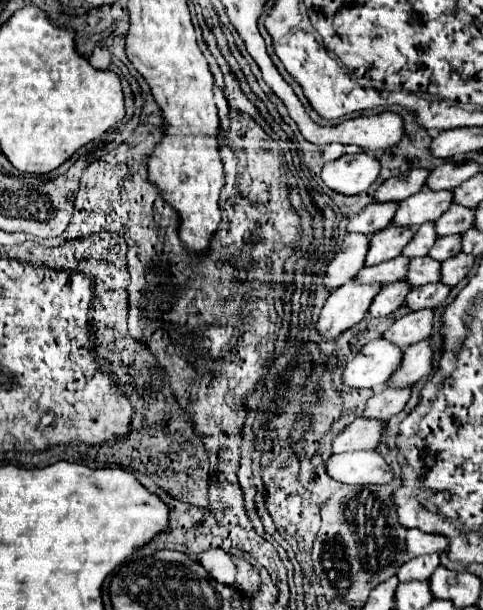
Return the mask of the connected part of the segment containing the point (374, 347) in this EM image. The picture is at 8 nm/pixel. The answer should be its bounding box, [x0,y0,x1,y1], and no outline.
[344,339,404,389]

